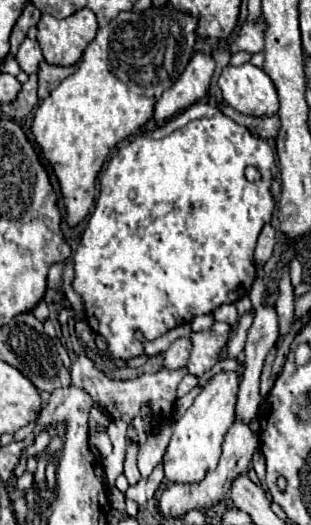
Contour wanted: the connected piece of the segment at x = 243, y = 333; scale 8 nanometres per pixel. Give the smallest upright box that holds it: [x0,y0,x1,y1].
[227,311,253,359]

